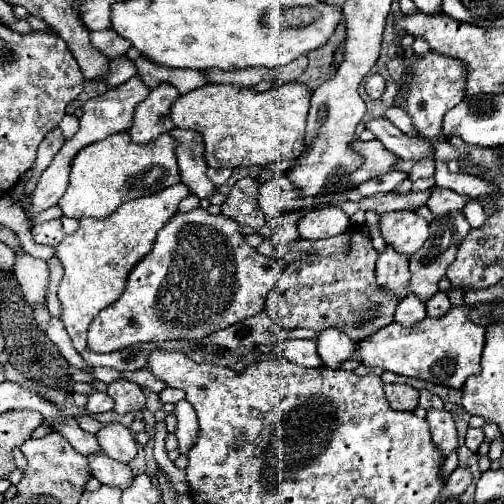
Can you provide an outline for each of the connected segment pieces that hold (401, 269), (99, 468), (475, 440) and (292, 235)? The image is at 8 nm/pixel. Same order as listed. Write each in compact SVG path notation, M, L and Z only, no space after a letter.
M386 244L376 262L376 276L382 288L390 288L390 292L394 292L394 296L398 296L400 300L406 298L406 284L410 280L408 256L396 252L392 244Z
M94 452L94 454L86 456L86 458L90 462L92 476L98 478L102 484L126 488L130 484L130 480L134 478L134 474L130 472L128 464L122 464L118 460L112 460L104 452Z
M468 428L466 446L468 446L472 452L478 452L478 448L480 448L482 442L484 442L484 432L482 432L482 428Z
M304 210L300 212L282 212L282 218L280 218L280 226L276 228L274 236L272 236L272 242L274 242L274 258L284 266L286 262L282 260L282 254L284 252L290 252L290 244L294 240L298 240L298 230L296 230L296 222L298 218L302 216Z

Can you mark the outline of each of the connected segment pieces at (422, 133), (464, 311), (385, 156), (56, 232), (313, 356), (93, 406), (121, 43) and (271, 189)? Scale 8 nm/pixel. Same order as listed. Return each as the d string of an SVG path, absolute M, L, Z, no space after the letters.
M432 50L426 56L414 54L410 62L404 62L404 76L398 80L398 108L412 118L412 126L420 138L440 140L444 136L444 114L466 96L466 68L462 60Z
M454 306L440 318L426 316L412 328L398 322L388 324L382 332L358 342L360 362L366 366L380 366L388 372L428 380L450 388L462 388L468 376L480 374L480 356L486 344L486 328L470 318L474 306Z
M354 140L350 148L354 148L354 152L362 156L362 166L350 174L350 180L354 184L362 184L372 176L380 176L391 171L393 164L399 159L398 156L384 148L384 144L378 140L370 140L370 142Z
M48 220L48 222L42 222L42 224L34 224L32 226L32 236L34 236L34 242L38 244L48 244L48 246L58 246L60 240L66 236L64 230L62 230L62 224L60 220Z
M284 340L274 346L274 354L306 368L322 366L322 358L316 350L316 340Z
M94 392L94 394L90 394L86 408L90 412L106 412L106 410L114 408L114 400L106 392Z
M112 28L98 30L98 32L90 32L90 40L108 58L122 56L130 48L130 42L124 40L120 34L116 34Z
M286 176L272 178L260 186L258 204L266 210L298 210L302 206L302 192Z

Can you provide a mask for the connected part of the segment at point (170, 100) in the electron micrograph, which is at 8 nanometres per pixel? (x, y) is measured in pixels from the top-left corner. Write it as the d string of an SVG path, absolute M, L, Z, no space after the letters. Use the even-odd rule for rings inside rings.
M162 82L160 86L156 86L148 94L148 100L144 100L136 108L134 124L128 130L132 140L138 144L150 144L160 134L170 132L174 128L170 120L170 108L178 96L180 94L176 92L176 88L168 82Z

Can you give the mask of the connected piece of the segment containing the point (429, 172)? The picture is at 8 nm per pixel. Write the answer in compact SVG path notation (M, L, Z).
M432 160L424 161L418 164L414 164L414 168L408 172L407 177L416 182L416 180L422 180L432 178L435 175L435 162Z

